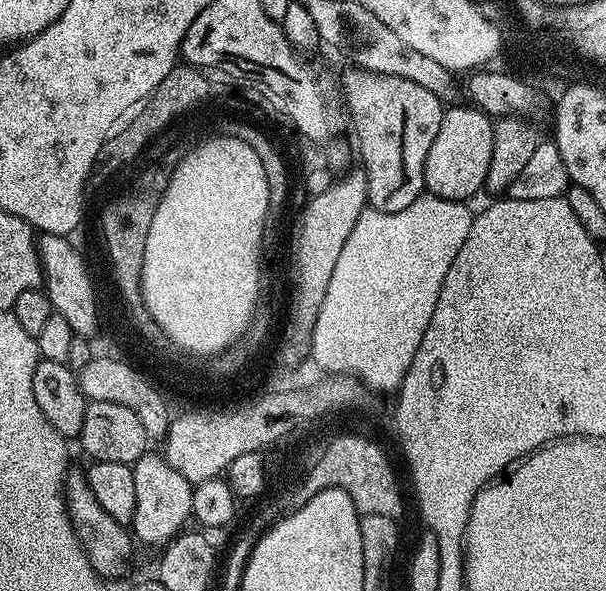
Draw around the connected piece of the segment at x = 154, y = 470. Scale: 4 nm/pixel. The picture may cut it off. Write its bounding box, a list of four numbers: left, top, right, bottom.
[132,452,194,546]

